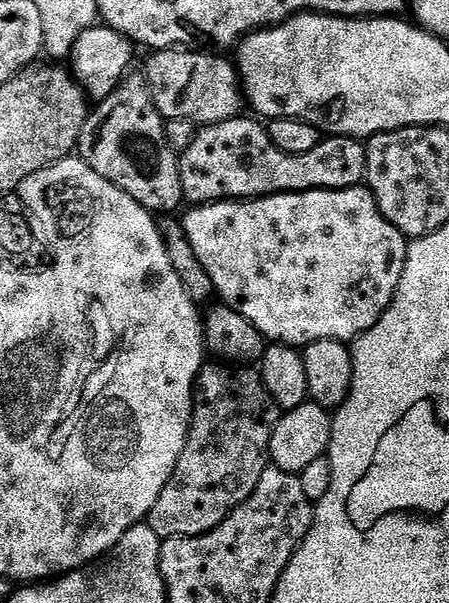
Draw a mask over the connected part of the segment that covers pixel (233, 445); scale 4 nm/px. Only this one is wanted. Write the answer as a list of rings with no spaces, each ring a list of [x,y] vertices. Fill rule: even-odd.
[[[206,364],[200,369],[200,374],[196,377],[196,392],[192,403],[192,423],[188,429],[188,439],[182,448],[182,456],[178,460],[178,464],[174,468],[174,472],[170,476],[168,483],[162,488],[162,496],[158,496],[158,500],[154,504],[154,508],[148,514],[146,525],[160,539],[165,538],[196,538],[200,534],[210,532],[214,528],[218,528],[218,524],[222,524],[222,520],[226,520],[226,516],[230,512],[234,512],[248,499],[254,492],[254,488],[258,488],[258,480],[262,480],[262,472],[270,465],[268,453],[270,452],[270,436],[276,427],[278,417],[278,407],[276,402],[270,396],[270,392],[266,392],[264,382],[260,379],[259,373],[252,368],[241,368],[236,364]]]

